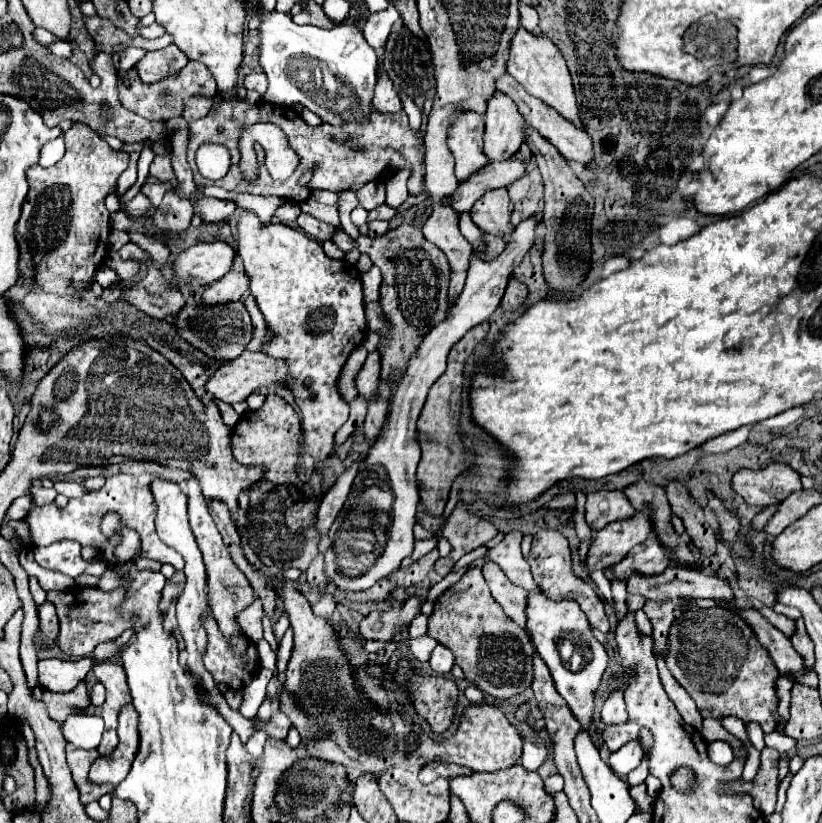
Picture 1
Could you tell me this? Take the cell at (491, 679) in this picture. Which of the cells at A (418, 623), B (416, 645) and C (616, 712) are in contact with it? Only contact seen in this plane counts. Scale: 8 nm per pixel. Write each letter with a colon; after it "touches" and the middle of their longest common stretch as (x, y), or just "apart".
A: touches (427, 624)
B: touches (432, 637)
C: apart

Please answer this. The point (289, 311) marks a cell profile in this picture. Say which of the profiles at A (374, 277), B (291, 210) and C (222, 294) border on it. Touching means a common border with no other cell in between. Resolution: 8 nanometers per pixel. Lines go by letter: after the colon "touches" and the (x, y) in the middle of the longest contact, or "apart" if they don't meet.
A: touches (362, 288)
B: touches (279, 221)
C: touches (247, 273)

